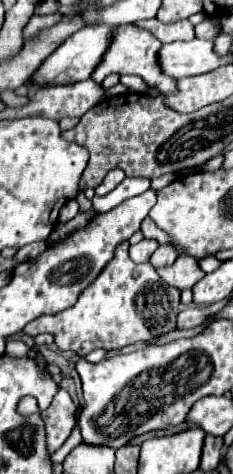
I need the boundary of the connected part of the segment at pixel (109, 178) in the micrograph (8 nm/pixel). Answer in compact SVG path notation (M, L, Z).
M119 168L111 170L111 172L105 176L105 180L101 182L101 186L95 190L95 194L97 194L97 196L105 196L105 194L111 192L117 184L121 184L123 178L125 178L125 172L123 172L123 170L119 170Z

